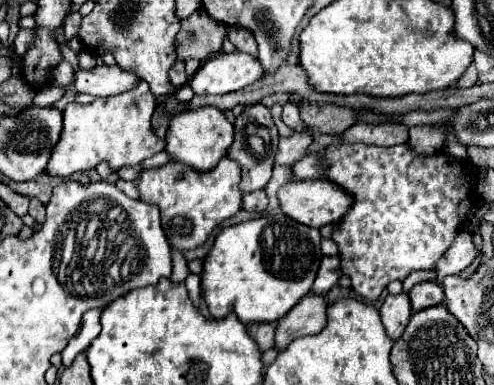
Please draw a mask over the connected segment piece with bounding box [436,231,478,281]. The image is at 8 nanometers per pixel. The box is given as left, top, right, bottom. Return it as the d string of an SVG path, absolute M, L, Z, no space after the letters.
M460 231L460 235L456 237L456 243L440 257L440 263L436 267L438 281L444 279L446 275L456 275L464 271L476 257L478 257L478 247L472 241L472 233Z

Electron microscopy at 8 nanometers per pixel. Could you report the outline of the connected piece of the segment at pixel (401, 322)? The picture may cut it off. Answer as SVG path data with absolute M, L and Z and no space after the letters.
M408 293L388 295L380 307L380 315L382 315L382 323L386 327L388 337L392 341L398 341L410 321L410 315L412 315Z

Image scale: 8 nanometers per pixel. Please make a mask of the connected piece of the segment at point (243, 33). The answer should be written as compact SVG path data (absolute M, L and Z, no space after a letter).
M231 27L230 30L230 41L234 43L234 47L242 53L248 53L252 57L258 57L258 45L256 45L256 39L254 35L248 31L248 29L243 29L243 27Z

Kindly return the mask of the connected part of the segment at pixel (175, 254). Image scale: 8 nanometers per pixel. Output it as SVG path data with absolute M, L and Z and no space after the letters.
M172 251L172 277L176 283L184 283L184 279L188 277L188 267L186 267L186 261L182 257L180 251Z

